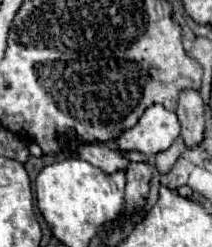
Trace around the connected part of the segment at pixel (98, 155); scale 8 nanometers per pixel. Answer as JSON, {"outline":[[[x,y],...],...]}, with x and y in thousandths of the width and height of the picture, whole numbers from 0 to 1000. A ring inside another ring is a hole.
{"outline":[[[340,587],[321,595],[321,611],[349,611],[377,644],[472,676],[491,700],[528,709],[538,692],[594,692],[594,660],[613,660],[604,636],[585,636],[566,611],[547,603],[509,603],[500,587]]]}

